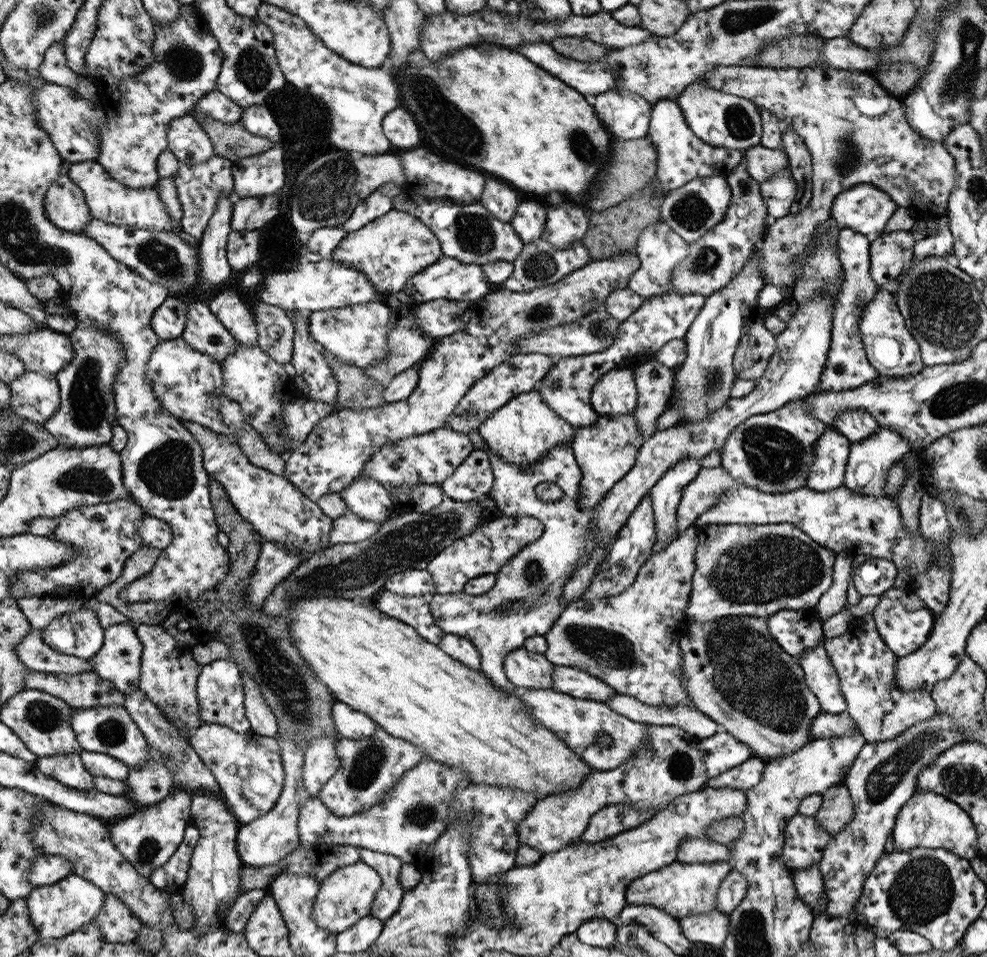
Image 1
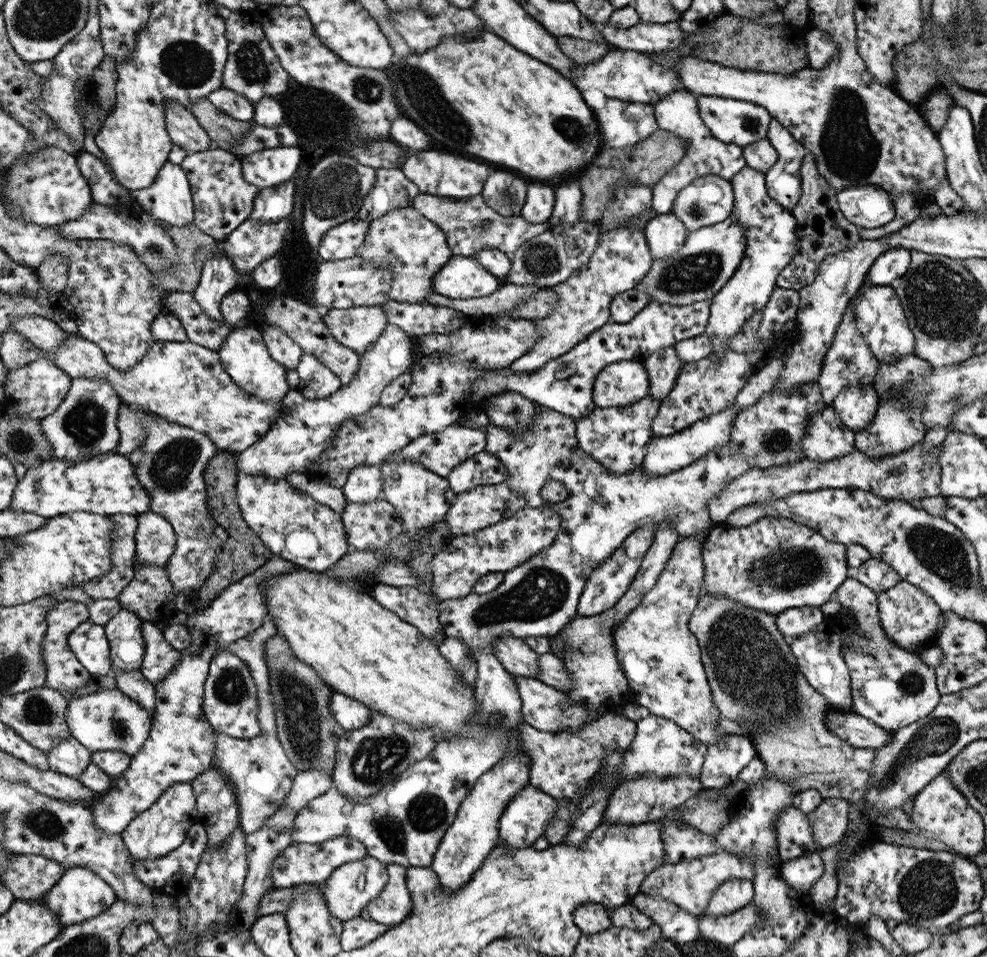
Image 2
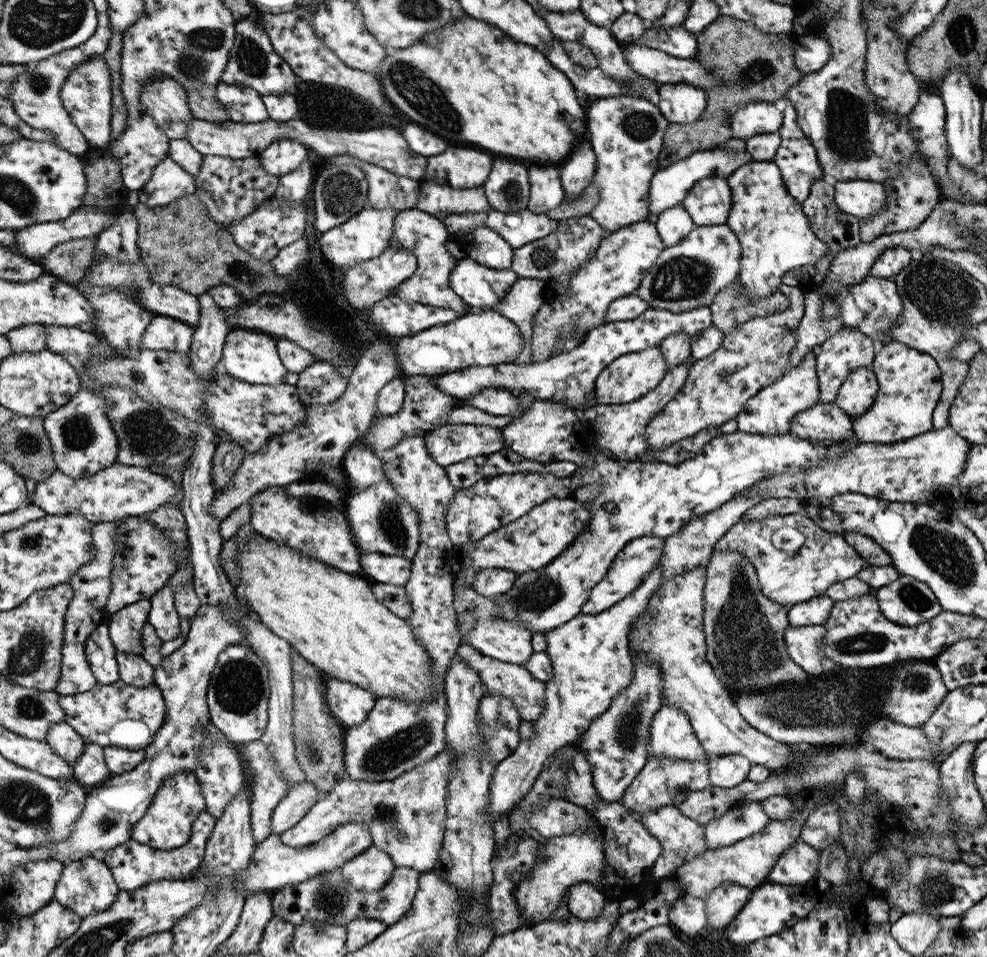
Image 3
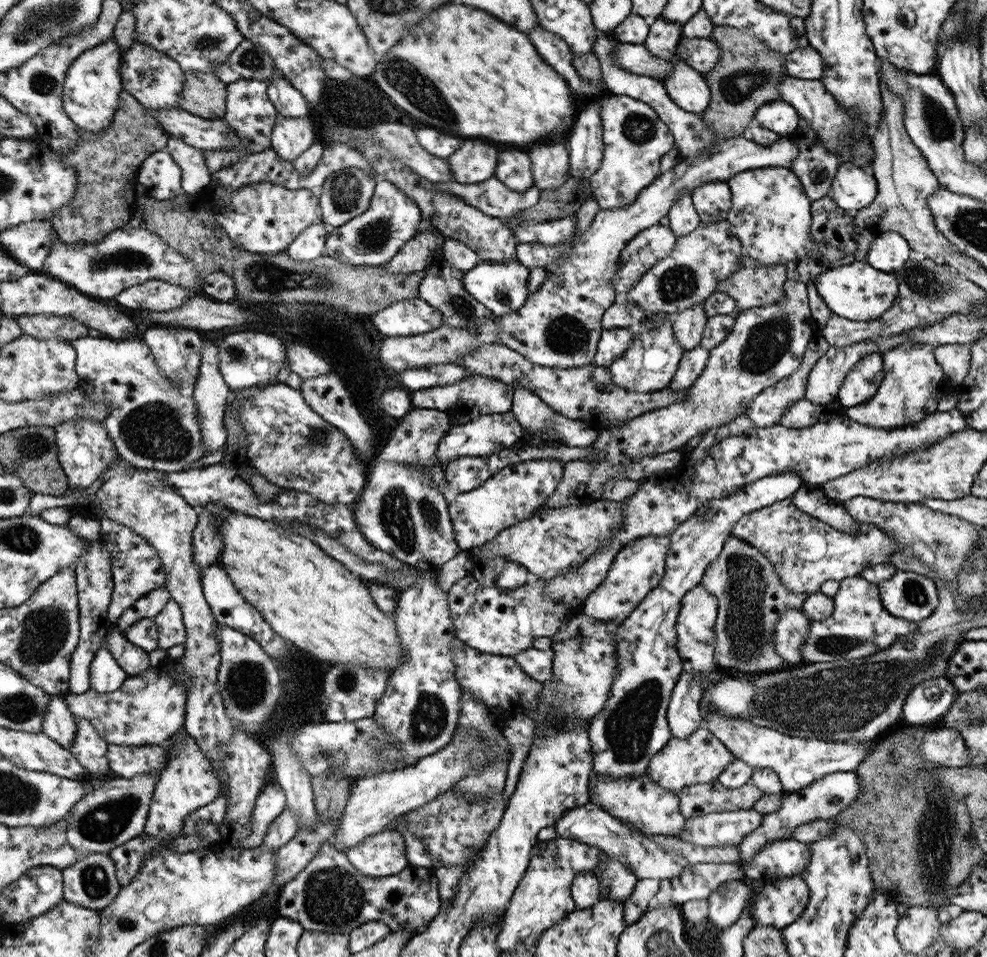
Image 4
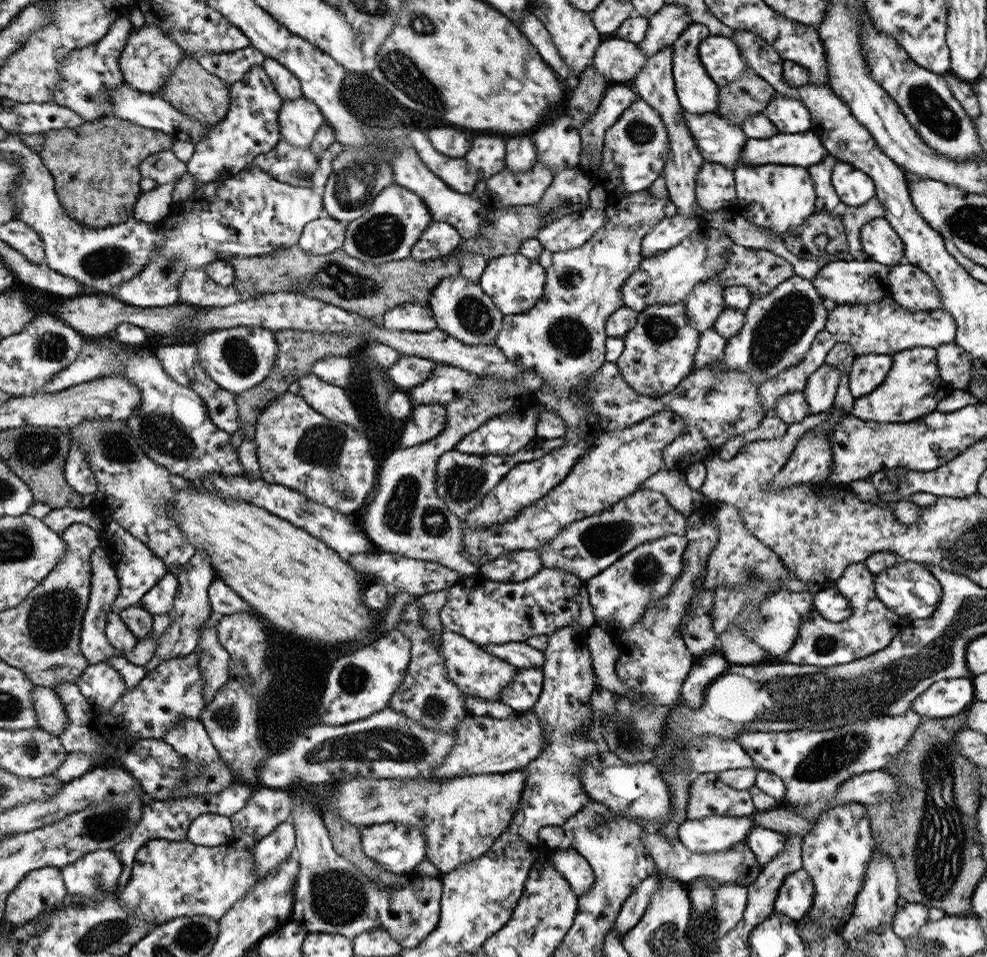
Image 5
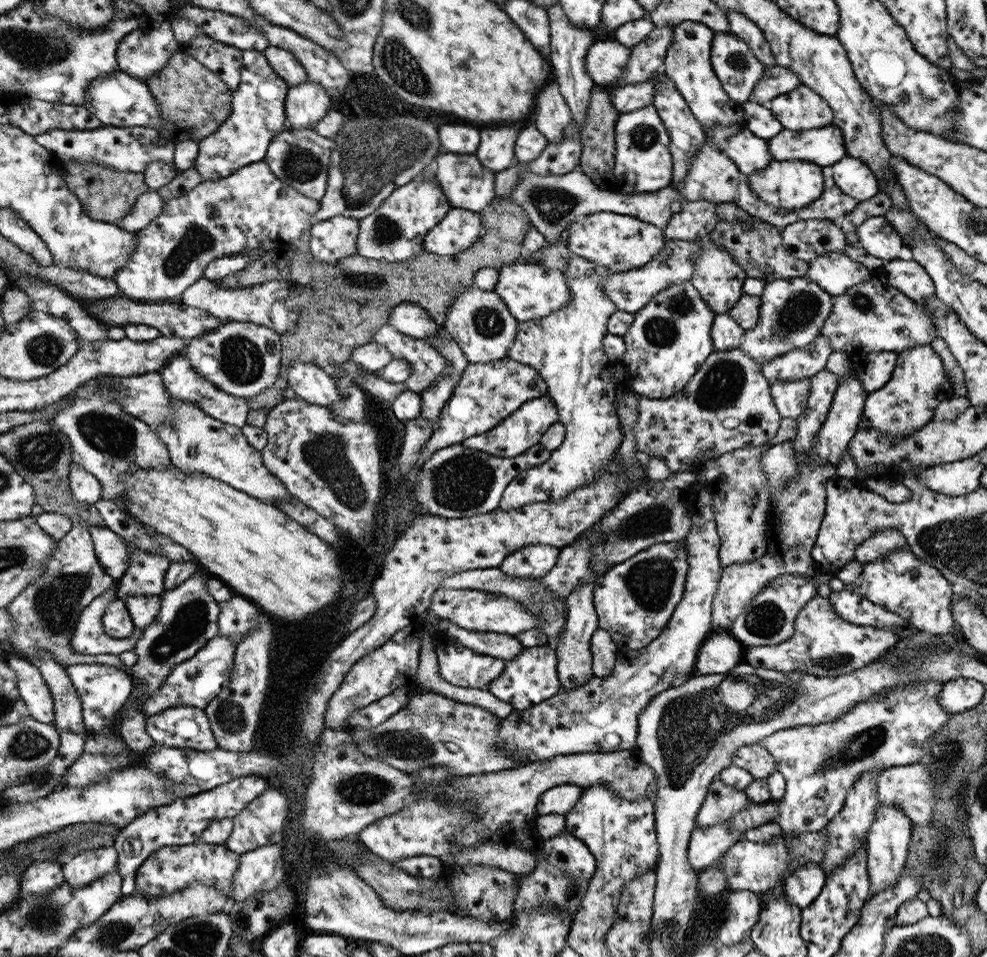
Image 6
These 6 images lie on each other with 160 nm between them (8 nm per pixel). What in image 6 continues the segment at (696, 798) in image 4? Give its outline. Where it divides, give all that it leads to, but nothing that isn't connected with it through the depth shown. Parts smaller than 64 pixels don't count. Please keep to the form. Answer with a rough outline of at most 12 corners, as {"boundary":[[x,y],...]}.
{"boundary":[[719,778],[696,815],[698,827],[728,821],[746,809],[744,791]]}

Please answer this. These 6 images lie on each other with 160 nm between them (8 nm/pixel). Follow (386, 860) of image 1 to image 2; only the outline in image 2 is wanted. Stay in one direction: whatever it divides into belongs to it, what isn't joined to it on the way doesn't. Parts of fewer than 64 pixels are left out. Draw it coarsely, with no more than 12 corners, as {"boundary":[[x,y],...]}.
{"boundary":[[388,866],[389,882],[363,915],[389,926],[413,910],[408,869]]}

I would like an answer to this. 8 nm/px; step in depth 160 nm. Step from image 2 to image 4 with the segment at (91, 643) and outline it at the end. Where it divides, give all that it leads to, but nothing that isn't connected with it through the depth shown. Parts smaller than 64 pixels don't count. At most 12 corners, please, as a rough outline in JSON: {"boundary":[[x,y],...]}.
{"boundary":[[101,640],[89,674],[91,688],[117,691],[129,677]]}

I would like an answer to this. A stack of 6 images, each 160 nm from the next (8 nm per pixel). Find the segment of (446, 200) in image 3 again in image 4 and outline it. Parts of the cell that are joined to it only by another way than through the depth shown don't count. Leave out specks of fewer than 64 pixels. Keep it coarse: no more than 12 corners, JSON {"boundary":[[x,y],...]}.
{"boundary":[[496,177],[435,183],[480,212],[505,219],[541,198],[535,184],[514,192]]}

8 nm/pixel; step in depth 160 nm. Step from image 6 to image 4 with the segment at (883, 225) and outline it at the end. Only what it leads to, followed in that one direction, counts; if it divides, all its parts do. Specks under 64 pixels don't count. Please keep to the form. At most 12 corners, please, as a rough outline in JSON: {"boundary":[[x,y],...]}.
{"boundary":[[896,232],[872,238],[867,262],[893,273],[913,256]]}

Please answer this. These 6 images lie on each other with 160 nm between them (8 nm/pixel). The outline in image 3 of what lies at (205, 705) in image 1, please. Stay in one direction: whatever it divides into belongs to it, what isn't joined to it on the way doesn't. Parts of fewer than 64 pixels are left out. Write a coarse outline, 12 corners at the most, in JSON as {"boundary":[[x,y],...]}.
{"boundary":[[232,644],[209,681],[212,723],[236,743],[269,722],[269,667]]}

